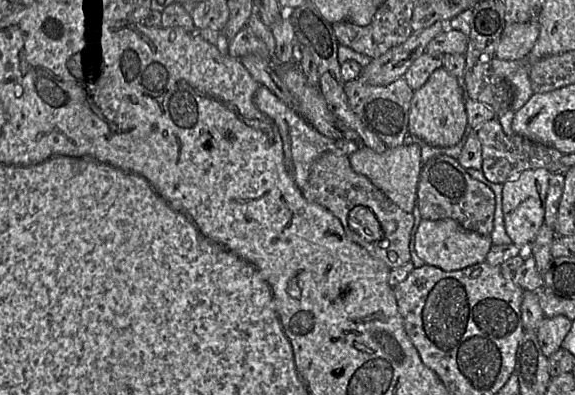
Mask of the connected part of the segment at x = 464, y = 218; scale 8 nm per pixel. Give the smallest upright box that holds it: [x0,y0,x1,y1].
[417,155,495,235]

